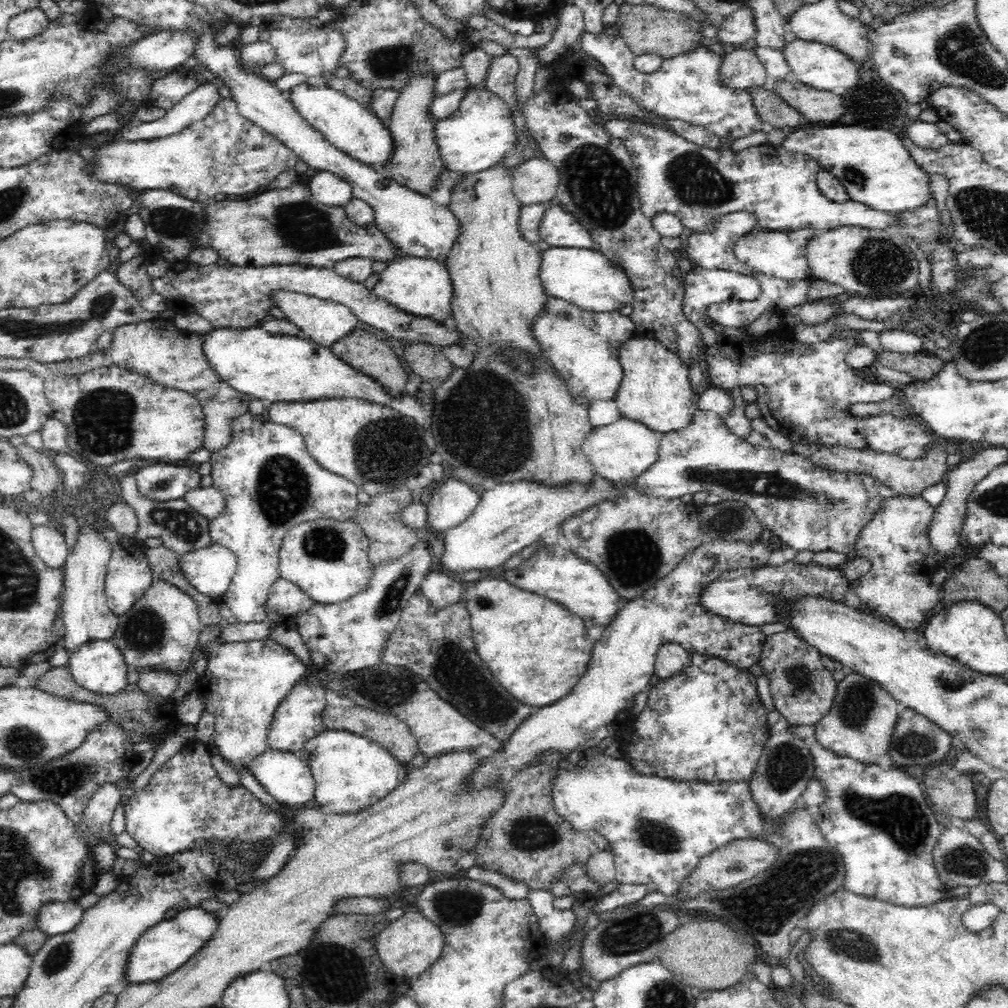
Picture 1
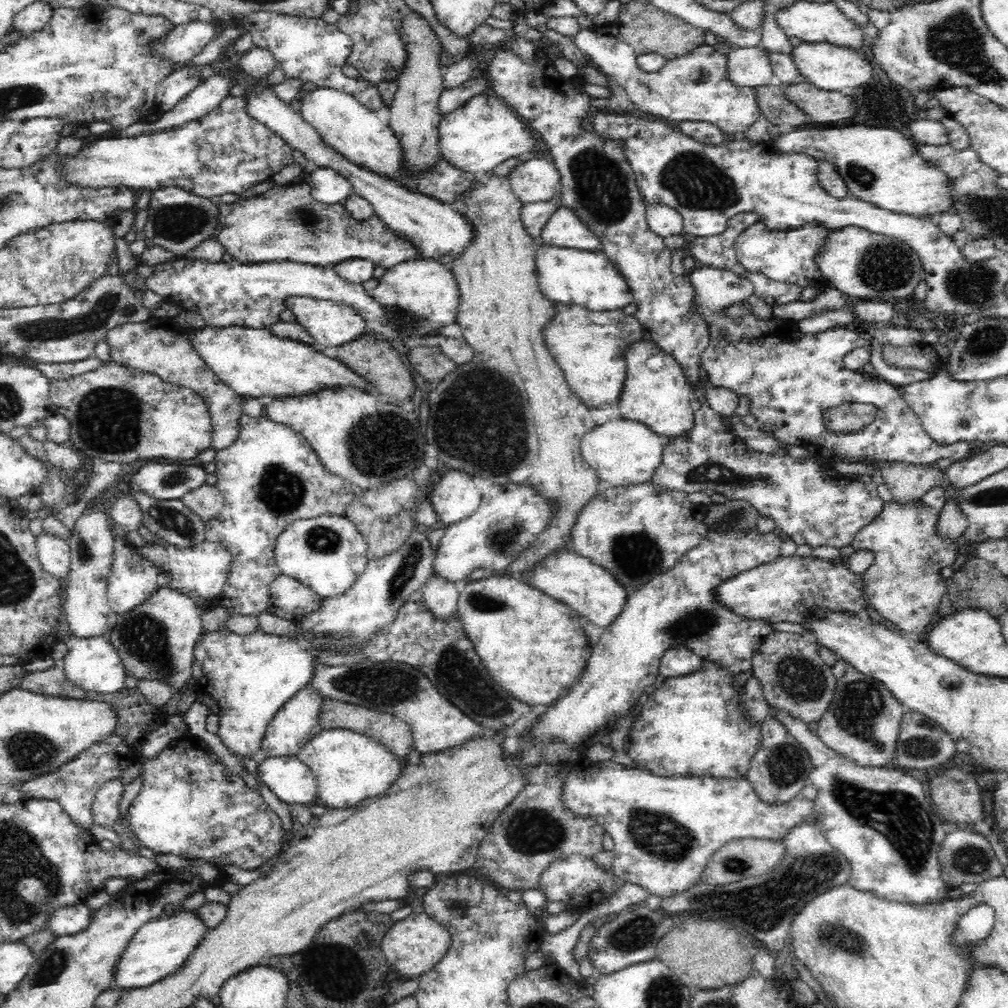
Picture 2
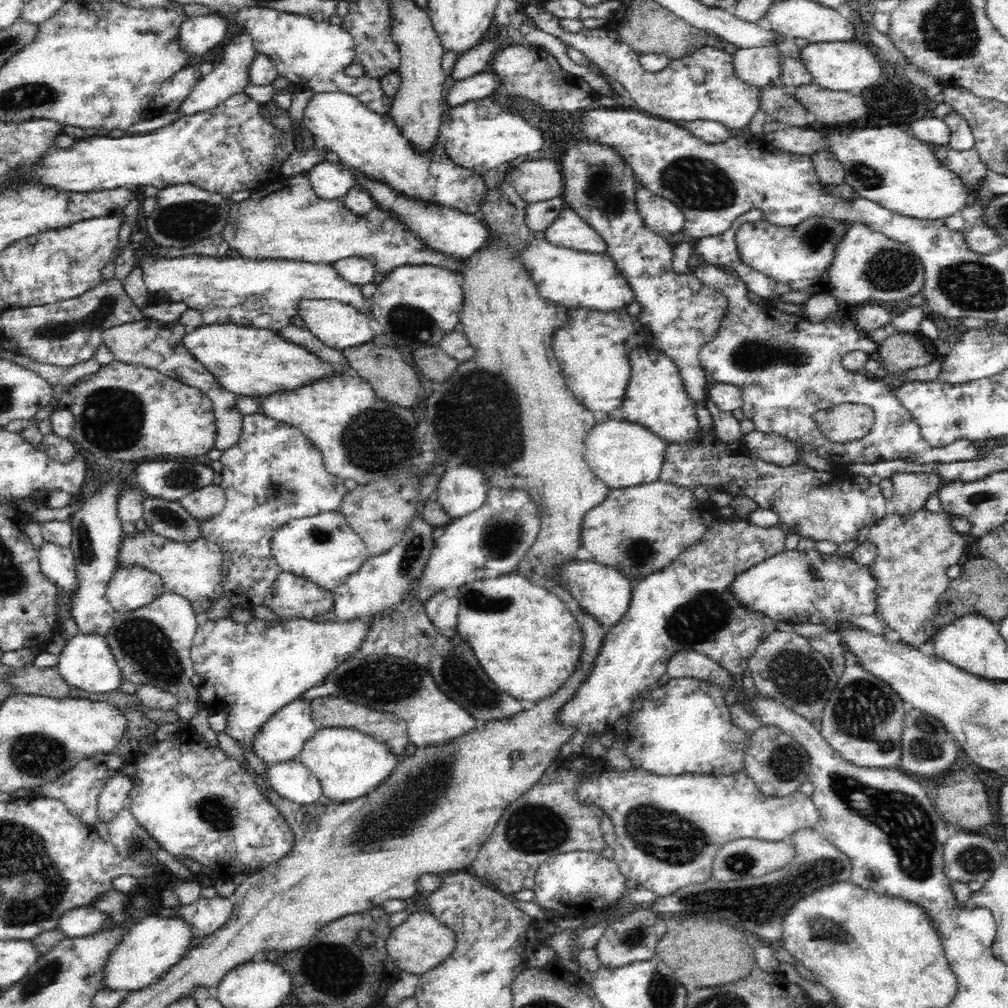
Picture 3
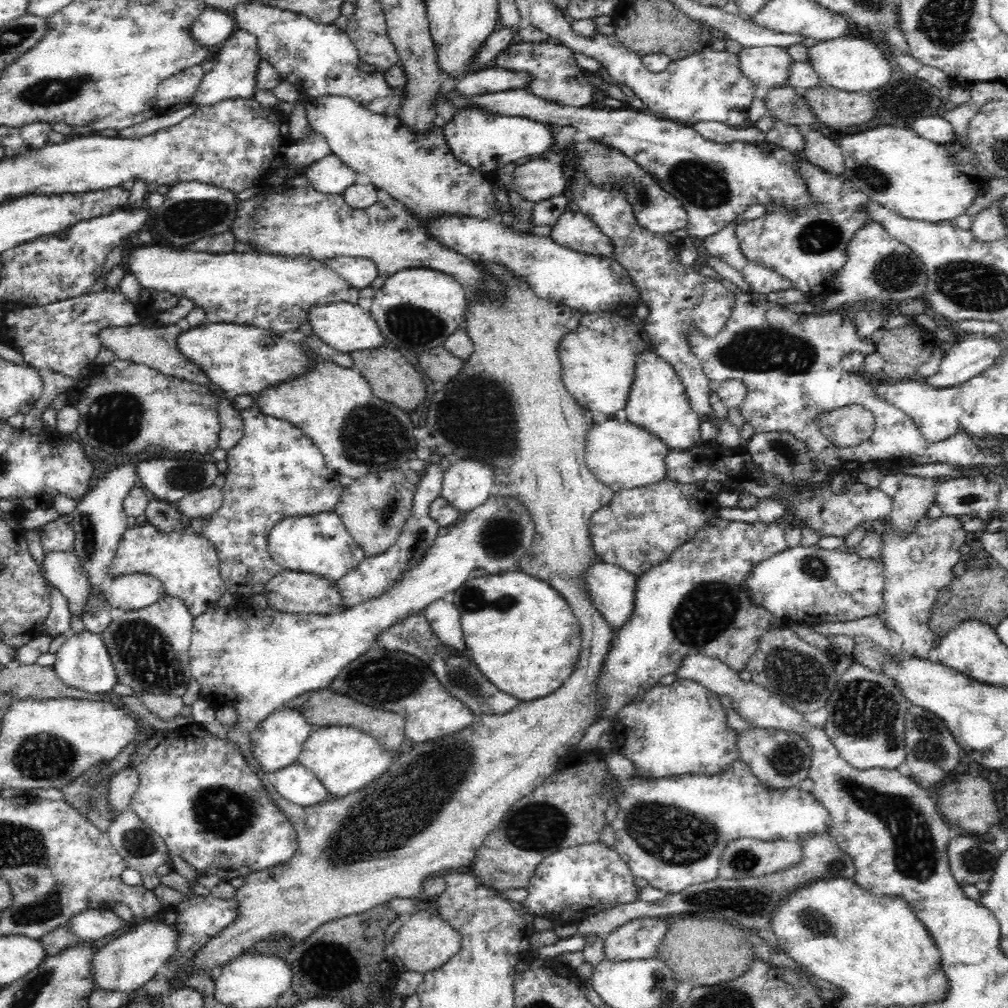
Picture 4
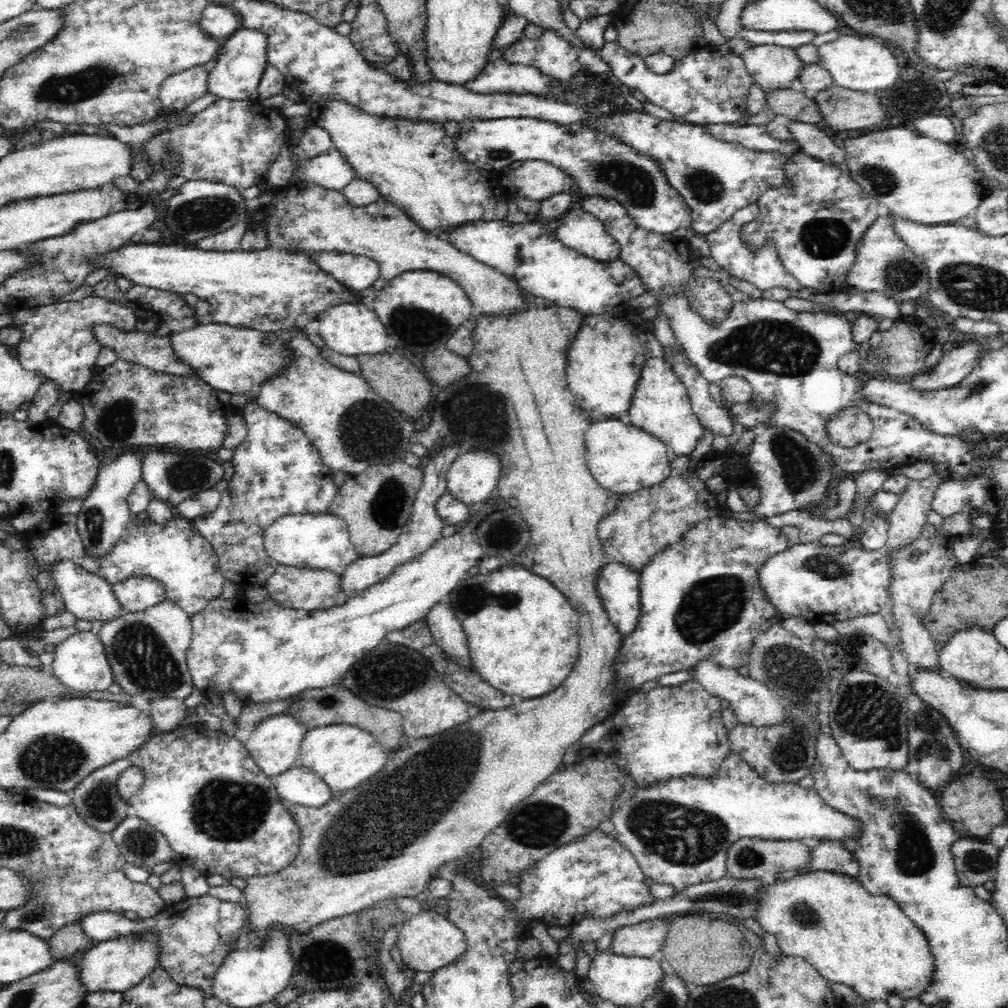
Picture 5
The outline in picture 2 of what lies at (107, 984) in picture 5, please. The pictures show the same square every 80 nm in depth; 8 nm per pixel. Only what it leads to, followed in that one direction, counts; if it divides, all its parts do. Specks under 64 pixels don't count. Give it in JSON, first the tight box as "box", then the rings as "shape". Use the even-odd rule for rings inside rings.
{"box":[114,910,208,992],"shape":[[[190,910],[177,912],[169,917],[162,915],[143,922],[128,939],[115,962],[114,988],[123,992],[158,982],[188,958],[206,932],[208,930],[205,930],[200,919]]]}

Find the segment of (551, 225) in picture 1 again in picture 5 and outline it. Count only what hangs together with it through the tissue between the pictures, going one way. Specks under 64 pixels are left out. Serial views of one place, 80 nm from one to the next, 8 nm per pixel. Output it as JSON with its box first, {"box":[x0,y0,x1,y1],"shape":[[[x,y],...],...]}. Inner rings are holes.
{"box":[556,209,620,262],"shape":[[[570,209],[559,219],[556,235],[564,245],[602,262],[620,259],[620,243],[608,234],[603,222],[586,209]]]}

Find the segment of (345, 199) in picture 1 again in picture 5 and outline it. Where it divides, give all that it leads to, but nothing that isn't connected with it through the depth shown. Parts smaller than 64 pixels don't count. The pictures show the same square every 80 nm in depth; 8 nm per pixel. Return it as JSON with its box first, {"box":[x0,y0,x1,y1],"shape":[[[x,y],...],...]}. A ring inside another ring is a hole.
{"box":[294,148,356,191],"shape":[[[334,148],[307,159],[300,159],[294,166],[294,174],[300,180],[332,190],[342,191],[356,177],[347,158]]]}

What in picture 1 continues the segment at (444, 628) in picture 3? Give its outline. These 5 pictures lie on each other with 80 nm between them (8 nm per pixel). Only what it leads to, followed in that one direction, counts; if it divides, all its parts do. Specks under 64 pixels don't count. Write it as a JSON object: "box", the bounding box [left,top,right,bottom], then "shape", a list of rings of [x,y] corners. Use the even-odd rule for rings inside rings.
{"box":[420,570,463,610],"shape":[[[440,570],[428,574],[420,586],[421,593],[430,601],[430,605],[438,610],[447,610],[463,599],[463,584],[460,579],[452,580]]]}

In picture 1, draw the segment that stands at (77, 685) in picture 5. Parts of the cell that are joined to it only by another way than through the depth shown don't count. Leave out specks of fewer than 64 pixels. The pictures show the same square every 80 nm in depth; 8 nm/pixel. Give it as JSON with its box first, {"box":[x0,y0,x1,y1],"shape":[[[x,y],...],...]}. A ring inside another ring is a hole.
{"box":[65,639,128,695],"shape":[[[96,639],[74,647],[69,652],[69,659],[65,668],[68,669],[69,677],[72,678],[72,681],[76,683],[76,685],[93,693],[107,695],[119,693],[128,685],[128,665],[120,649],[111,639]]]}

